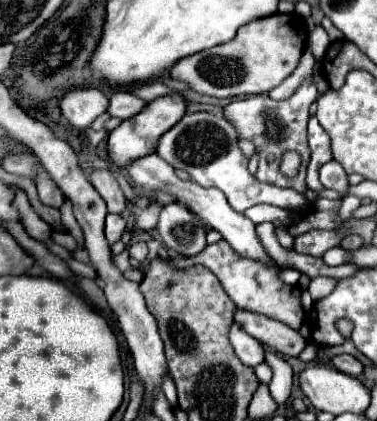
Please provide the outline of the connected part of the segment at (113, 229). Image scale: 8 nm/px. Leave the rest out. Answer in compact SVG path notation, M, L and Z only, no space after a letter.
M108 213L108 215L106 215L106 229L104 229L108 243L118 241L118 239L120 239L120 235L124 233L124 227L126 227L126 223L124 223L124 219L122 219L120 215Z

